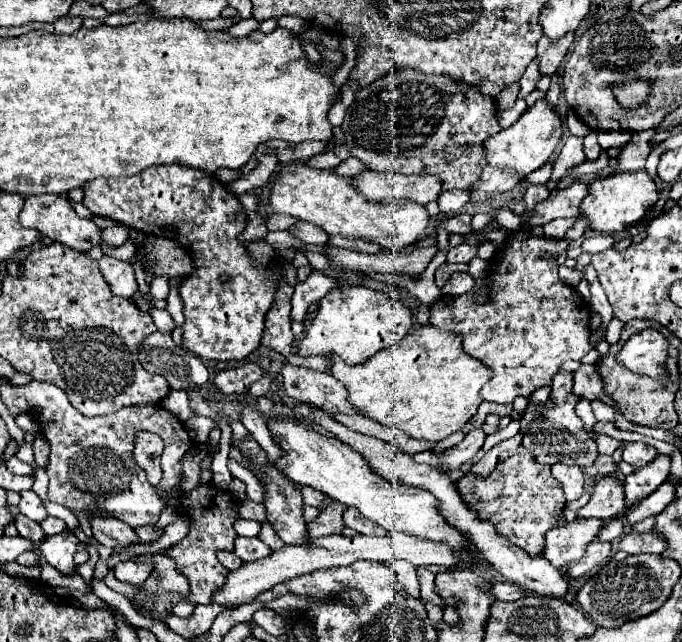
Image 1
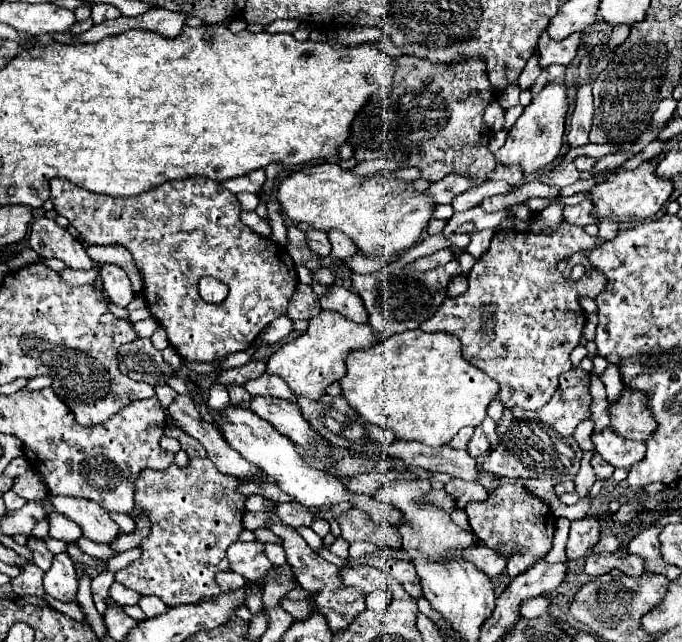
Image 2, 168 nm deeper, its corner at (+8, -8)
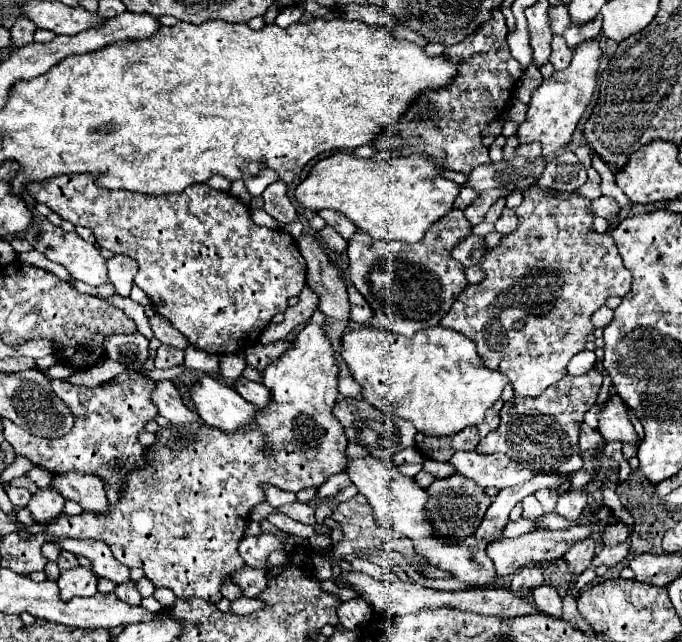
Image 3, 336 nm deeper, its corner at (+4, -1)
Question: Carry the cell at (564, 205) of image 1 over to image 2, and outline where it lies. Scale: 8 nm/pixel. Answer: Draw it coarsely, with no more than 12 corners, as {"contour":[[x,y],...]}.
{"contour":[[584,199],[576,207],[564,207],[568,223],[586,227],[596,223],[592,201]]}

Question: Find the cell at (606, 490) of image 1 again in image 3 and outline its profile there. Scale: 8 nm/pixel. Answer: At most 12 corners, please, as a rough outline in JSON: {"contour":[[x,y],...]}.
{"contour":[[578,540],[564,558],[570,572],[586,570],[596,554],[596,540]]}

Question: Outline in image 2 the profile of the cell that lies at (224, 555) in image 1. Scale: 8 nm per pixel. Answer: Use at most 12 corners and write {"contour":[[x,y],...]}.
{"contour":[[234,571],[216,575],[222,591],[244,587],[244,579]]}

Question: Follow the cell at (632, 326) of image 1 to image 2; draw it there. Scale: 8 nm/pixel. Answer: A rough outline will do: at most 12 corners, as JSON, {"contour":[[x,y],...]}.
{"contour":[[624,387],[610,405],[620,437],[646,441],[656,431],[648,397]]}

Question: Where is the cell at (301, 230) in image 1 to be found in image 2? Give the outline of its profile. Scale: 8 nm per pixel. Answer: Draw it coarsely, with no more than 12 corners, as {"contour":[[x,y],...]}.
{"contour":[[310,231],[308,245],[320,257],[328,257],[332,245],[324,231]]}

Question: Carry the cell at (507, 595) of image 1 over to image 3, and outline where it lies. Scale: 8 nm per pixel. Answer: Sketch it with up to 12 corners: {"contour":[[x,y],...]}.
{"contour":[[548,584],[532,590],[540,612],[562,616],[562,598]]}

